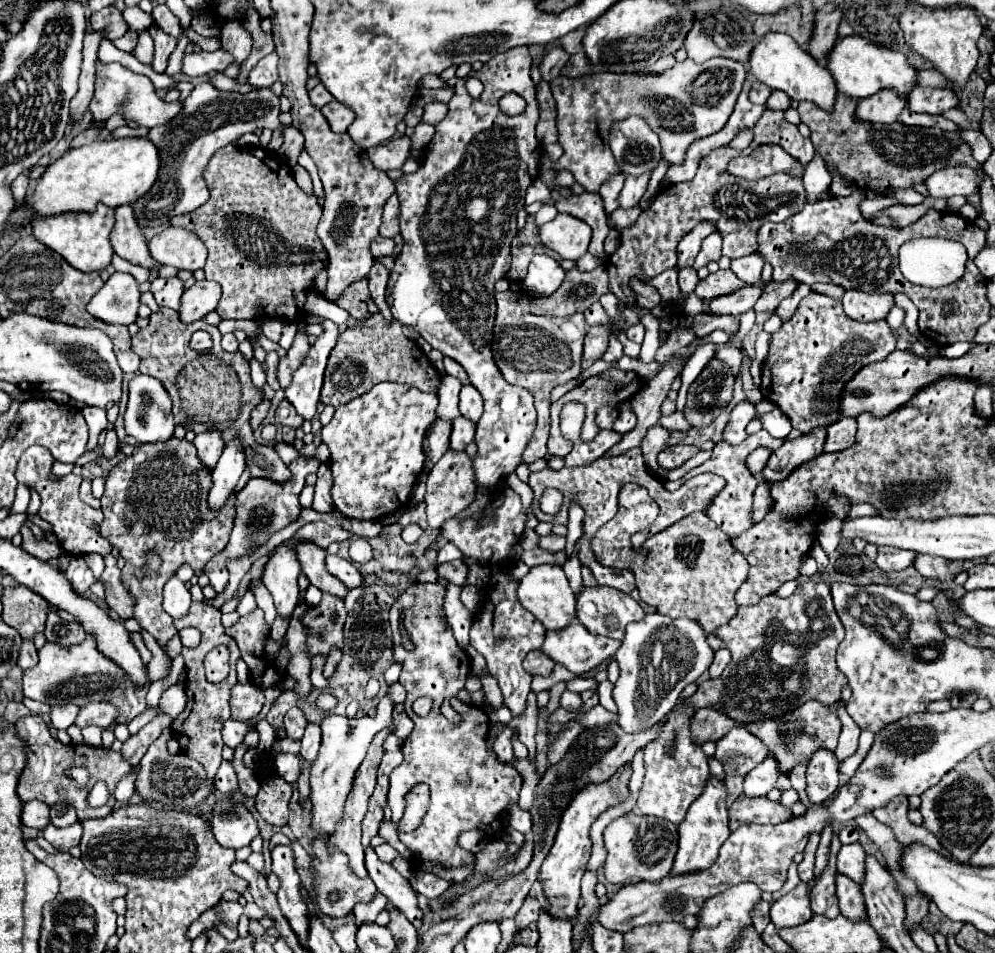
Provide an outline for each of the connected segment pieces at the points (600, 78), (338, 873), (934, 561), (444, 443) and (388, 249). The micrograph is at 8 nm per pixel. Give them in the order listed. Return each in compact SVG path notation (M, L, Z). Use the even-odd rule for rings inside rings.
M717 57L705 63L693 63L691 59L683 63L675 63L673 69L661 75L615 75L615 73L595 73L583 79L567 79L557 77L551 81L551 91L557 101L557 129L559 143L565 149L563 157L551 161L542 156L540 170L571 171L575 181L585 187L587 193L597 193L599 187L609 181L613 175L621 172L611 149L609 149L609 127L613 121L629 115L643 115L651 129L661 139L663 159L671 165L681 163L685 157L685 149L697 139L707 137L723 129L729 115L733 113L733 105L737 95L741 93L747 71L741 63ZM665 99L673 99L681 105L689 105L687 113L691 121L675 121L667 125L661 121L655 103L663 103ZM699 105L699 107L695 107Z
M315 837L311 841L311 849L313 849L313 853L311 853L311 857L313 857L313 861L311 861L311 873L315 877L313 891L317 893L317 905L319 905L319 909L321 909L323 915L345 917L345 915L349 915L353 911L353 907L357 903L369 903L369 901L375 899L375 891L377 889L375 889L373 881L369 881L369 877L359 879L353 873L353 869L349 869L349 859L341 851L329 849L329 837ZM331 891L339 891L339 895L341 895L341 901L335 903L335 905L331 905L329 899L327 899Z
M917 555L913 565L923 577L937 579L941 583L951 583L957 573L967 569L965 561L945 561L943 557L931 557L931 555Z
M437 419L429 427L425 441L425 453L427 453L425 471L429 471L429 467L433 467L435 461L439 461L439 457L443 457L443 453L449 449L449 435L451 435L451 421Z
M375 237L373 245L371 245L371 253L373 257L383 257L383 255L393 255L395 251L395 243L393 239L385 239L385 237Z

